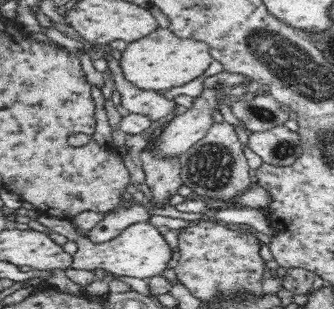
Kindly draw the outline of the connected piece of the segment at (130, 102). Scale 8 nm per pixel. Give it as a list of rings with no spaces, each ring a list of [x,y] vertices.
[[[122,70],[118,71],[118,79],[115,79],[115,89],[121,95],[121,104],[129,113],[137,113],[148,116],[152,121],[158,121],[166,115],[170,115],[176,107],[173,99],[168,99],[161,92],[148,89],[140,89],[124,79]]]

